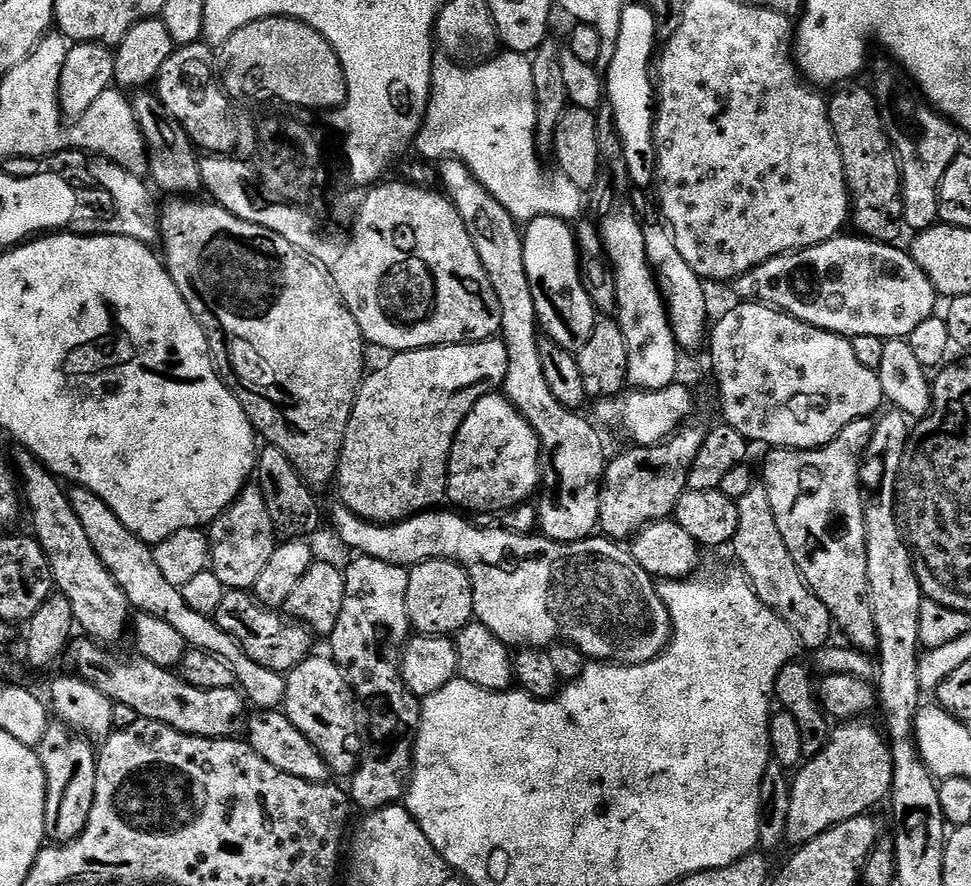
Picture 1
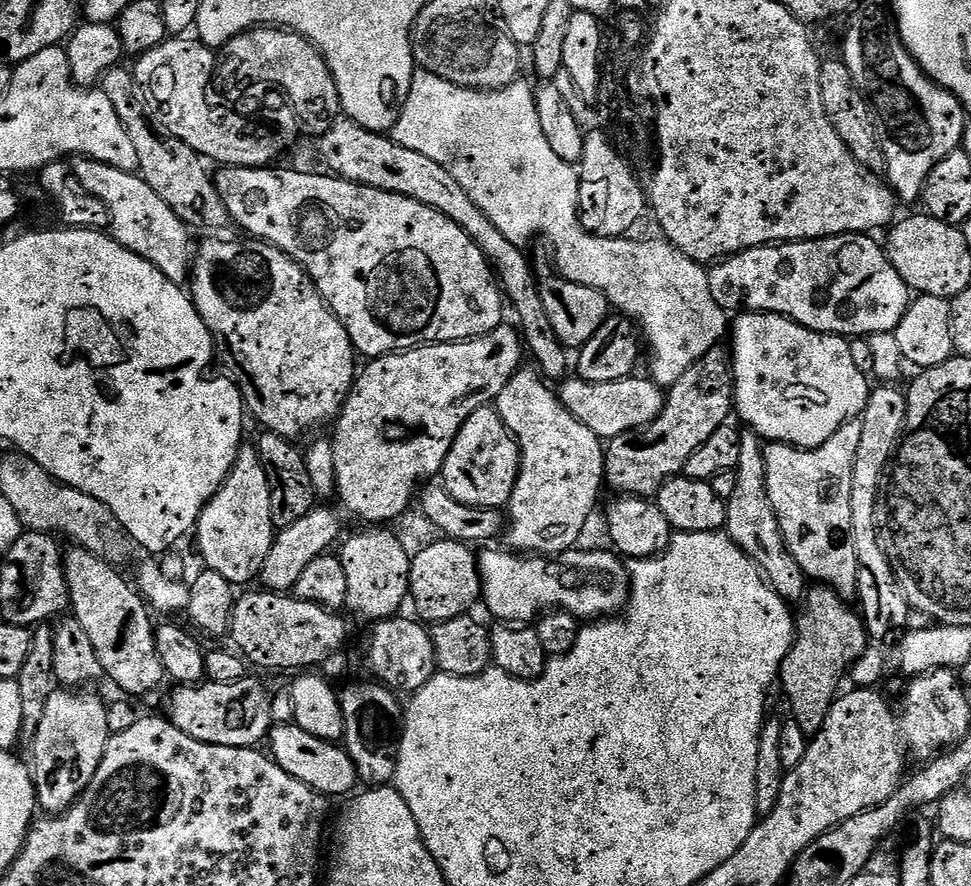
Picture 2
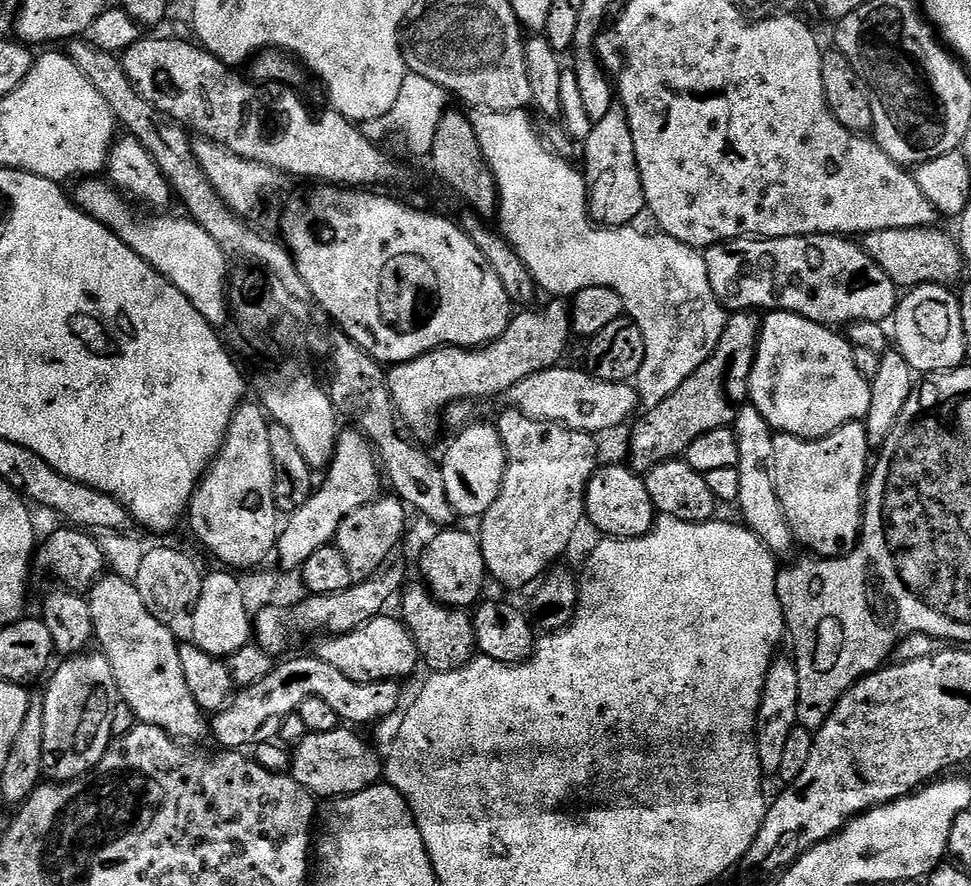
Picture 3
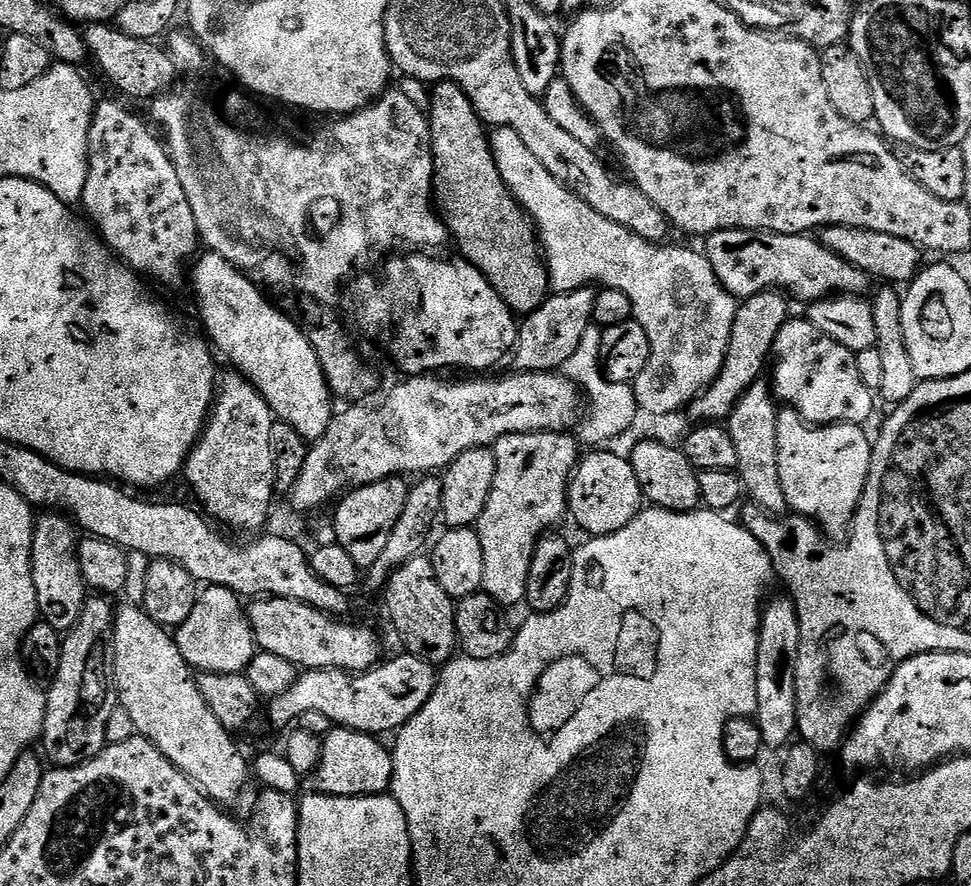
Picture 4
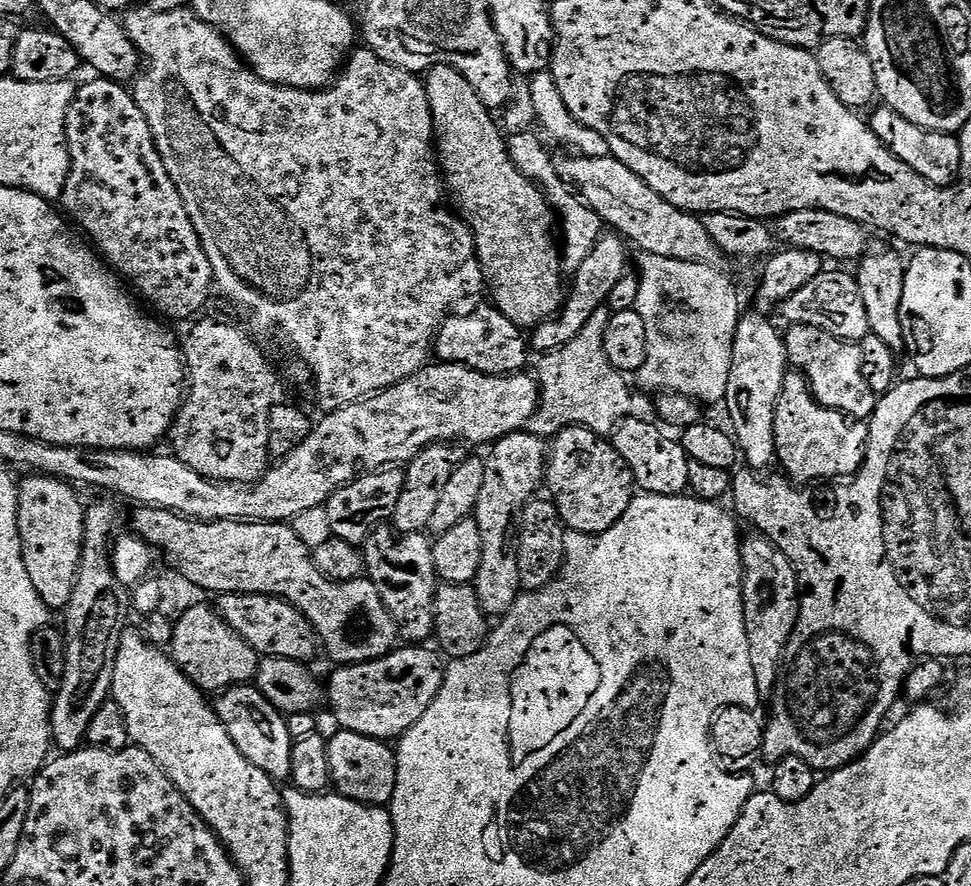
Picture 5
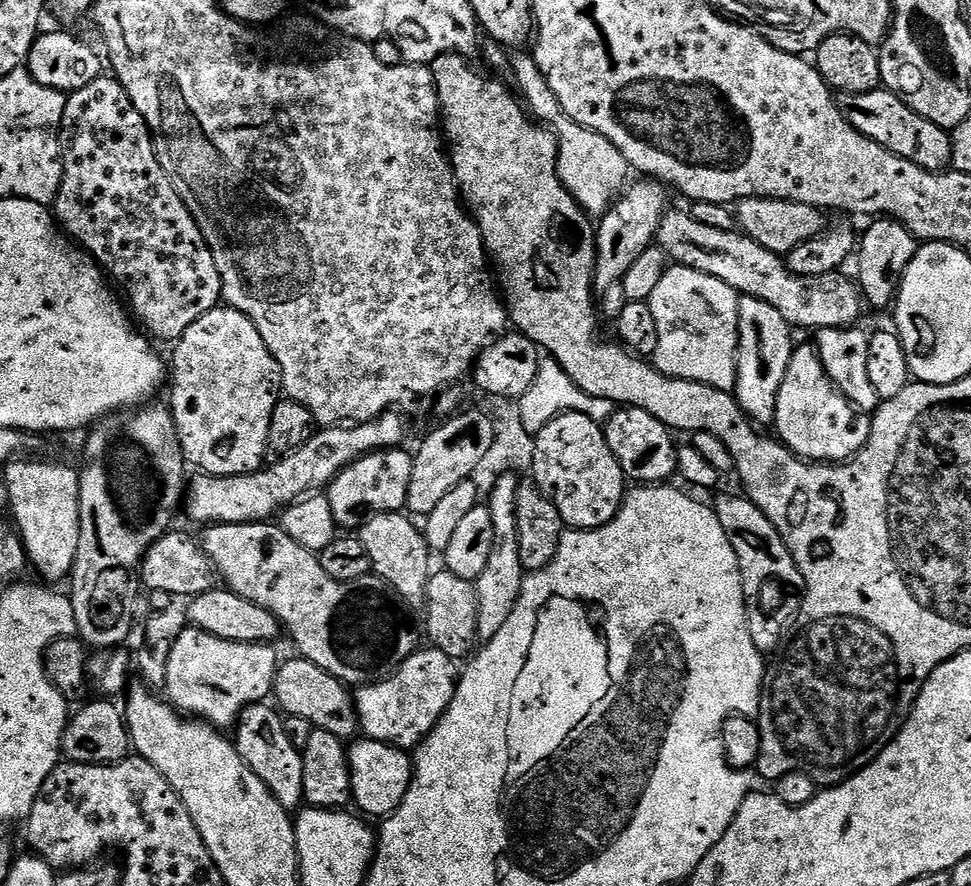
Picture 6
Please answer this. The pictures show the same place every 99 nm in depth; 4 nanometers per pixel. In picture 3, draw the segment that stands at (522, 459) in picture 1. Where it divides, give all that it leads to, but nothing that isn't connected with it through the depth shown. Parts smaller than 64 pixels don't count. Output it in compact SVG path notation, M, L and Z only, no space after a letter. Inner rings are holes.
M472 422L461 427L457 432L460 433L453 438L452 445L445 450L444 460L442 459L440 464L442 478L446 482L446 498L450 498L450 506L457 517L479 518L486 514L486 510L490 510L490 506L494 506L494 502L498 498L498 490L502 490L502 478L506 474L506 450L495 423L475 424Z

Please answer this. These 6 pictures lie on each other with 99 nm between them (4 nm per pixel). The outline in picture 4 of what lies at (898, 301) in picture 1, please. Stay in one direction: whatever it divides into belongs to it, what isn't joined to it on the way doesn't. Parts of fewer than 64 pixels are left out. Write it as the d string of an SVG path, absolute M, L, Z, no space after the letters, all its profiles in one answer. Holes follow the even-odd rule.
M727 228L707 237L705 244L708 245L703 245L702 251L707 256L718 282L740 302L754 294L769 290L783 290L793 301L811 302L837 294L864 294L867 293L868 283L870 283L868 273L846 262L826 245L820 243L819 239L808 234L791 236L781 232L762 232L751 228Z

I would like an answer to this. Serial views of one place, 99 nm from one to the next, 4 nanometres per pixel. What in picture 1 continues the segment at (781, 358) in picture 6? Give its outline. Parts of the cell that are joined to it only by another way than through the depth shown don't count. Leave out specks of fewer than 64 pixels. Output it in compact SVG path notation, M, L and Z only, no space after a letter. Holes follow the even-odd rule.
M756 482L742 498L736 501L738 506L738 534L734 534L730 545L736 551L738 567L748 577L752 588L762 598L786 626L795 634L797 641L808 650L825 647L834 633L834 621L830 610L822 606L822 598L814 594L814 590L804 581L798 570L790 550L786 550L786 542L782 538L782 530L778 530L778 522L774 522L774 514L770 510L770 494L763 483Z

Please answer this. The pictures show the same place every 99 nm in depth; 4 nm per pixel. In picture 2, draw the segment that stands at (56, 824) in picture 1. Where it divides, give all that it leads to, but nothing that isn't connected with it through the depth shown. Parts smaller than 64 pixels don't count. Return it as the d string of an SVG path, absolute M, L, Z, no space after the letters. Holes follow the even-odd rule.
M57 690L46 710L42 722L31 737L32 760L30 767L36 782L36 798L41 809L48 814L63 814L88 789L108 745L106 722L108 704L92 690Z

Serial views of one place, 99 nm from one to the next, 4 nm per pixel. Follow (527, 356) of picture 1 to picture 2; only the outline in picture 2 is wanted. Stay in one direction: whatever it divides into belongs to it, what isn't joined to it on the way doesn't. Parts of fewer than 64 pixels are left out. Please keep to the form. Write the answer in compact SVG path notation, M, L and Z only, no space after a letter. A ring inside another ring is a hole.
M522 366L506 382L502 394L494 401L496 413L520 443L520 477L514 494L506 505L510 523L506 528L507 547L521 554L554 556L575 549L581 543L580 535L600 500L600 487L605 487L605 445L600 437L574 416L561 402L559 395L550 389L549 381L535 367Z

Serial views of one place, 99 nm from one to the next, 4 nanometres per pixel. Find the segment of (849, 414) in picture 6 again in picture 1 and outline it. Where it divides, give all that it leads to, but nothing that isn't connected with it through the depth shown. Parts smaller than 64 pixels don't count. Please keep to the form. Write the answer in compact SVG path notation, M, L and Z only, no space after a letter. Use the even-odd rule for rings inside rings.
M855 420L850 422L850 426L846 426L846 430L842 430L830 443L825 444L822 448L810 448L807 450L797 450L794 448L777 448L769 451L769 456L764 460L764 477L762 483L768 489L770 494L770 510L774 514L774 522L778 522L778 530L782 530L782 538L786 542L786 550L790 550L790 554L794 558L794 562L798 566L798 570L804 576L804 581L811 586L814 594L818 594L818 598L822 598L822 606L826 606L826 610L830 610L835 627L844 631L844 636L849 645L853 648L863 649L864 652L872 654L877 651L878 641L876 639L876 623L874 622L874 614L872 613L872 600L868 596L868 571L866 570L866 528L864 526L864 501L862 499L862 488L860 492L860 476L862 477L862 457L864 451L868 448L868 443L872 437L873 421Z

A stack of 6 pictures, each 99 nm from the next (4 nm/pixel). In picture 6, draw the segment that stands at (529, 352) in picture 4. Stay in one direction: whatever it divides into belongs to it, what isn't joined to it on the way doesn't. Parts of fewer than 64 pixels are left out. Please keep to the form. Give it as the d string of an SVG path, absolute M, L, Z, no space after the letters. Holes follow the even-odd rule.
M640 178L637 184L629 183L623 189L622 195L613 203L612 207L599 217L596 229L596 283L594 285L597 293L603 294L606 290L610 290L616 284L621 283L626 274L626 270L630 270L630 266L634 266L634 262L638 262L638 258L642 258L642 254L656 244L656 236L660 232L660 224L664 220L664 213L669 211L668 204L669 189L661 184L655 178Z

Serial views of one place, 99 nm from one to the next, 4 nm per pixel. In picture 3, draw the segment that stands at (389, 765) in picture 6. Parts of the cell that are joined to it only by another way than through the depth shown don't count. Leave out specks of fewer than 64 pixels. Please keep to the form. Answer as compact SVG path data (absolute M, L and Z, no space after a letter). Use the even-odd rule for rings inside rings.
M348 726L332 732L309 732L290 752L290 774L317 798L353 796L382 780L382 756L368 749L359 731Z

